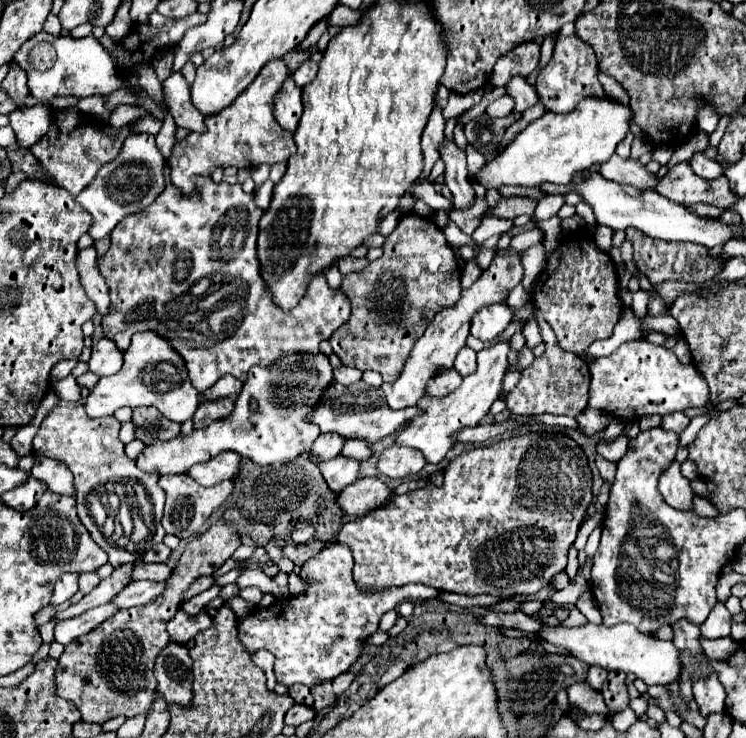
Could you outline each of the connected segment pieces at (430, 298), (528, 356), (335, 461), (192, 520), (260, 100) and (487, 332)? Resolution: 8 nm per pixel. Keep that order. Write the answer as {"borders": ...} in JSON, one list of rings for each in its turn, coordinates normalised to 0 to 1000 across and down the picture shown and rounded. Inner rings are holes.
{"borders":[[[[556,287],[540,290],[532,309],[516,322],[513,347],[503,355],[495,355],[487,366],[471,369],[460,377],[457,393],[471,407],[473,420],[471,420],[471,431],[457,444],[452,444],[452,450],[446,450],[444,455],[446,477],[457,485],[462,496],[473,496],[481,501],[503,501],[513,509],[513,518],[527,520],[532,509],[538,509],[540,493],[546,491],[548,477],[554,474],[559,458],[567,455],[580,428],[588,420],[607,415],[613,409],[618,396],[615,377],[618,377],[618,369],[613,366],[610,344],[599,339],[591,312],[583,309],[580,301],[575,301],[572,295]]],[[[708,470],[701,472],[701,474],[696,476],[694,491],[692,495],[682,495],[681,504],[688,501],[702,501],[709,497],[717,486],[717,482],[713,474]]],[[[454,615],[454,618],[428,629],[428,637],[430,637],[436,653],[441,656],[441,661],[454,667],[481,648],[481,623]]],[[[232,642],[232,645],[216,645],[213,648],[213,659],[221,664],[224,669],[224,680],[221,680],[221,694],[218,694],[218,715],[224,724],[235,724],[243,732],[251,732],[256,726],[261,726],[269,713],[275,710],[275,705],[312,669],[315,653],[304,650],[299,656],[275,661],[269,656],[264,656],[259,648],[253,648],[251,642]]],[[[371,79],[371,81],[363,81],[361,87],[355,87],[355,92],[345,100],[345,106],[339,108],[339,114],[334,114],[334,119],[328,119],[328,125],[323,125],[323,130],[318,130],[318,136],[307,144],[307,146],[299,146],[296,152],[286,154],[286,157],[275,157],[275,168],[277,168],[277,176],[275,179],[256,179],[248,190],[237,192],[232,206],[229,206],[229,241],[232,241],[232,249],[243,257],[243,260],[256,260],[261,255],[261,247],[259,247],[259,238],[283,238],[286,228],[291,225],[318,225],[318,228],[342,228],[353,220],[358,222],[369,222],[369,220],[382,220],[387,217],[387,211],[395,206],[395,190],[393,190],[393,182],[390,179],[382,179],[369,157],[366,157],[366,136],[369,136],[369,125],[374,125],[374,119],[379,117],[379,111],[385,108],[387,103],[387,92],[385,87],[379,84],[379,79]]],[[[661,412],[645,417],[631,436],[631,455],[655,463],[666,458],[685,436],[685,420],[680,412]]]]}

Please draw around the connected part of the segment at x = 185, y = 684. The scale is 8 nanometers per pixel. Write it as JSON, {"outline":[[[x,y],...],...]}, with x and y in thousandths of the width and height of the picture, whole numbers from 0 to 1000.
{"outline":[[[227,870],[208,894],[205,916],[210,921],[210,938],[221,943],[224,954],[253,954],[259,913],[256,913],[256,889],[251,875]]]}

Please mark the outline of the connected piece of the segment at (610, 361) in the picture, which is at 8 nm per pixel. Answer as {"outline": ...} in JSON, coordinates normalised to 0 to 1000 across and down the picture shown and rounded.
{"outline":[[[865,458],[830,469],[819,482],[800,485],[798,491],[790,493],[790,507],[792,507],[790,550],[814,558],[822,566],[832,566],[832,569],[843,569],[843,572],[857,569],[865,561],[894,564],[894,561],[902,561],[902,558],[910,558],[910,556],[918,556],[926,550],[945,550],[950,545],[950,526],[948,526],[948,518],[940,509],[940,504],[934,504],[932,496],[913,493],[902,474],[873,466]]]}

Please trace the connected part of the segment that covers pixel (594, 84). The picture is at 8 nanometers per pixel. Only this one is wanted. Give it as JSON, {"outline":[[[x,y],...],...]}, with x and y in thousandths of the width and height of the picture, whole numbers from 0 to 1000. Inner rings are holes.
{"outline":[[[747,49],[741,79],[723,98],[717,122],[736,152],[765,152],[784,130],[811,130],[800,108],[800,76],[795,65],[773,49]]]}

